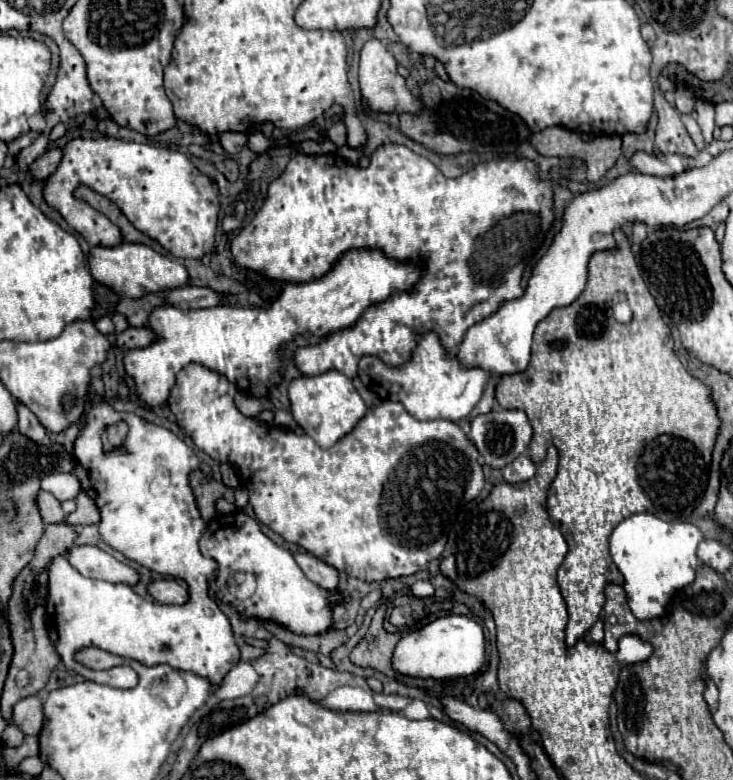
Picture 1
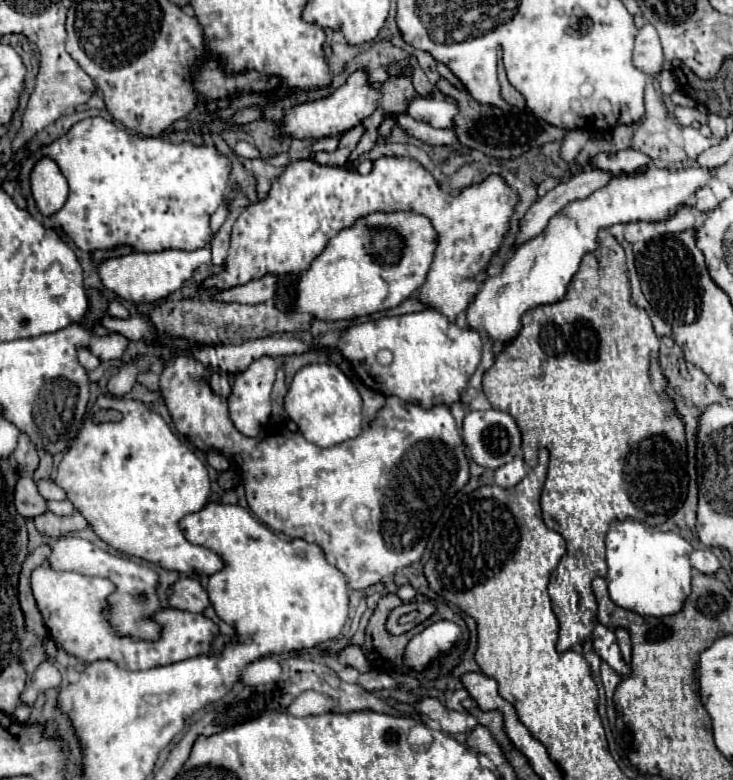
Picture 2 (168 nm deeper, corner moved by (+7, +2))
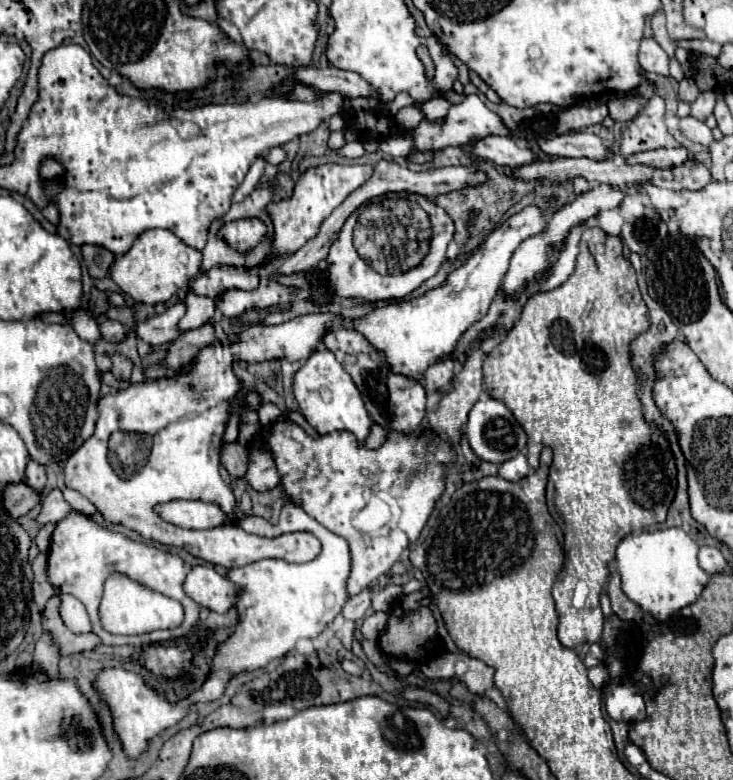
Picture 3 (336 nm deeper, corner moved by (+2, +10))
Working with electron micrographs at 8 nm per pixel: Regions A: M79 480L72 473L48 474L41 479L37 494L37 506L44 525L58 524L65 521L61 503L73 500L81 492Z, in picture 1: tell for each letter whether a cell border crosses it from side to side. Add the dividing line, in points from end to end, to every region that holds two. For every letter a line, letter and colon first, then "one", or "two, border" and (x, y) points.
A: two, border (39, 489), (52, 493), (61, 502)

